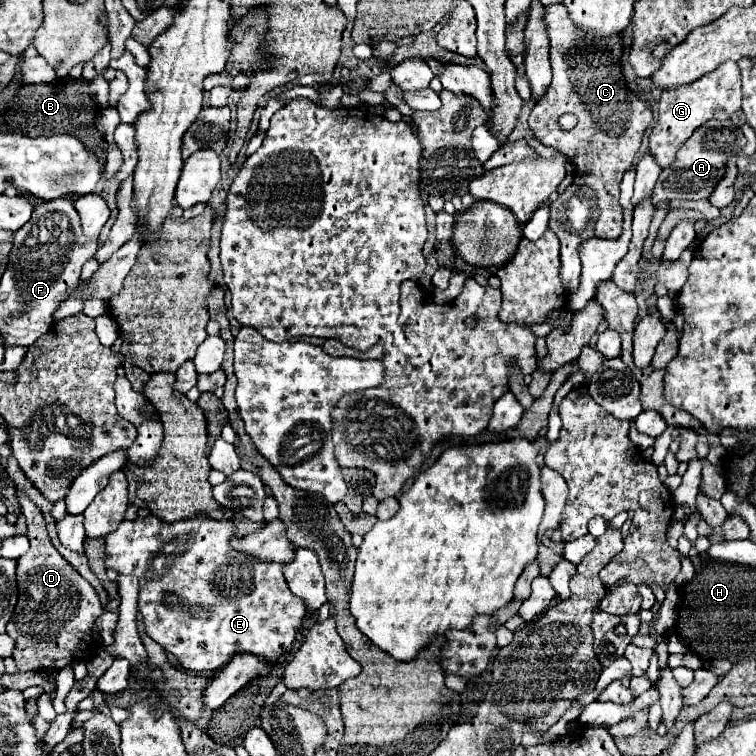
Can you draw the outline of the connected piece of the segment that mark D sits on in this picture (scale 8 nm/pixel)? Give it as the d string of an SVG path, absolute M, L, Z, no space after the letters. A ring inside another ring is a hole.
M16 493L26 523L30 549L18 559L18 605L6 633L16 641L14 661L18 671L60 671L98 653L100 643L94 641L92 627L104 613L92 585L54 549L40 509L22 493Z

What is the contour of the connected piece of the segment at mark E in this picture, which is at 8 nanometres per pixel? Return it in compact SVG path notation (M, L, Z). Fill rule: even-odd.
M156 515L136 517L134 521L122 521L120 527L106 537L106 569L138 577L138 611L142 613L146 633L174 655L182 669L214 671L226 665L236 653L252 653L268 661L278 661L294 643L306 615L302 599L286 585L282 565L276 561L258 561L248 553L236 551L230 547L232 539L232 521L218 521L206 515L180 519L178 523L160 521Z

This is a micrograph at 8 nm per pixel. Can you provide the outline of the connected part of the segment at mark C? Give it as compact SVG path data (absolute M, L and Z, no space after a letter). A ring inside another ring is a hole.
M564 3L548 5L544 21L550 39L554 77L548 93L530 113L530 129L544 146L556 147L568 155L576 171L576 185L588 185L596 191L600 207L596 237L618 239L622 235L622 207L618 203L620 181L640 149L644 131L652 125L652 109L646 101L634 95L624 81L620 69L620 57L624 53L620 33L614 37L582 33L578 25L570 21ZM566 111L578 117L578 125L572 131L562 131L558 127L558 117Z

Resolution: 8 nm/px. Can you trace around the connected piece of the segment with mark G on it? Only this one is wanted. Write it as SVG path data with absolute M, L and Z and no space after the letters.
M726 61L690 85L680 85L678 89L662 91L660 107L658 107L660 117L652 129L652 135L650 135L650 155L658 161L658 165L662 169L670 167L678 149L706 121L730 119L730 115L740 109L740 103L742 103L742 91L740 89L742 87L740 87L738 63Z

